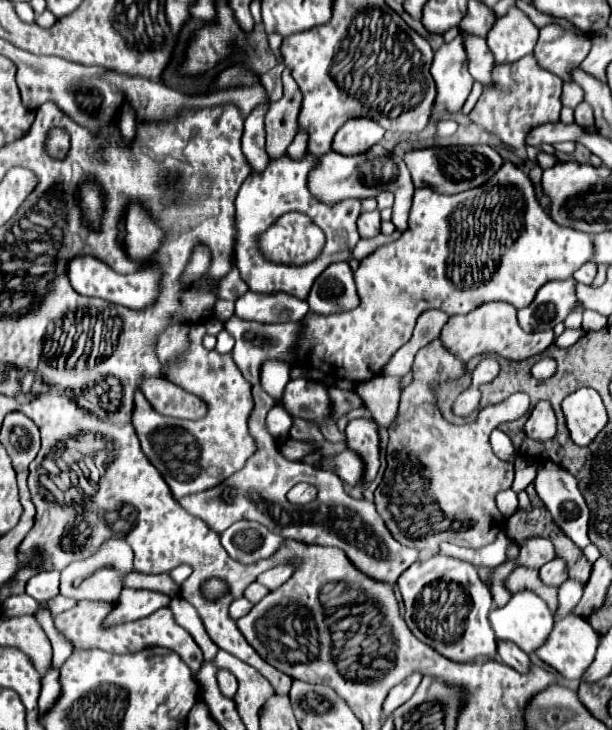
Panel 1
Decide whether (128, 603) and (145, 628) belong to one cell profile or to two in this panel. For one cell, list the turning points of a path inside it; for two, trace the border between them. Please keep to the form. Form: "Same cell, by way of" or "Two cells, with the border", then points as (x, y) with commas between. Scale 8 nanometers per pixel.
Two cells, with the border (114, 604), (110, 614), (103, 620), (102, 625), (104, 627), (115, 627), (119, 624), (145, 619), (147, 616), (153, 615), (158, 609), (169, 607)

